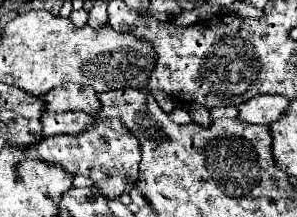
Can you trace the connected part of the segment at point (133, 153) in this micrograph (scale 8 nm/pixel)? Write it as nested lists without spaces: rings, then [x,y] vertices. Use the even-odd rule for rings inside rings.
[[[97,119],[93,127],[87,127],[81,135],[55,135],[25,149],[25,157],[41,159],[63,167],[73,175],[89,177],[109,199],[117,199],[125,187],[137,183],[137,169],[141,161],[139,141],[117,119]]]

